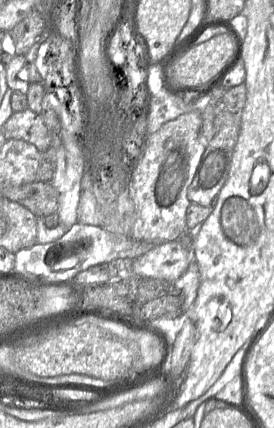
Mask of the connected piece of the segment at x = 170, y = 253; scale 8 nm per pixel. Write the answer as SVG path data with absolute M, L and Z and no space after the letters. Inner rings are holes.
M170 241L153 247L130 262L133 275L156 282L174 282L186 272L192 261L192 252L184 249L178 241Z

